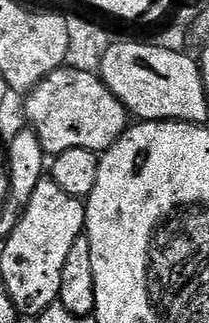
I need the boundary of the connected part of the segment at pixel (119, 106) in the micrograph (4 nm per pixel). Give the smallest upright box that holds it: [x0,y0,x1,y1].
[26,66,129,158]

